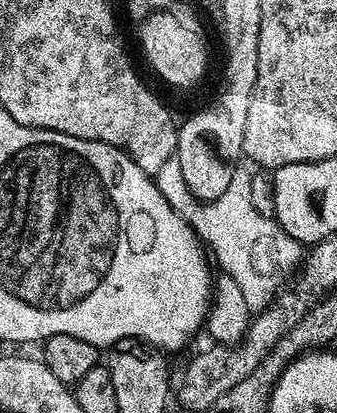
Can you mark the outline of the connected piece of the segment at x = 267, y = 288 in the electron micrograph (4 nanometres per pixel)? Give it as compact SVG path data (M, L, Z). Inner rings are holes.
M173 157L160 165L156 182L158 194L166 206L173 209L175 215L181 215L198 232L209 254L218 258L224 274L236 281L248 309L257 313L273 303L275 295L283 290L284 284L291 278L290 270L293 267L295 270L304 258L304 247L288 237L288 233L284 233L277 219L261 216L253 208L249 184L251 176L250 171L235 170L232 181L228 181L228 189L224 189L220 197L209 200L205 205L190 194L180 173L178 158Z

